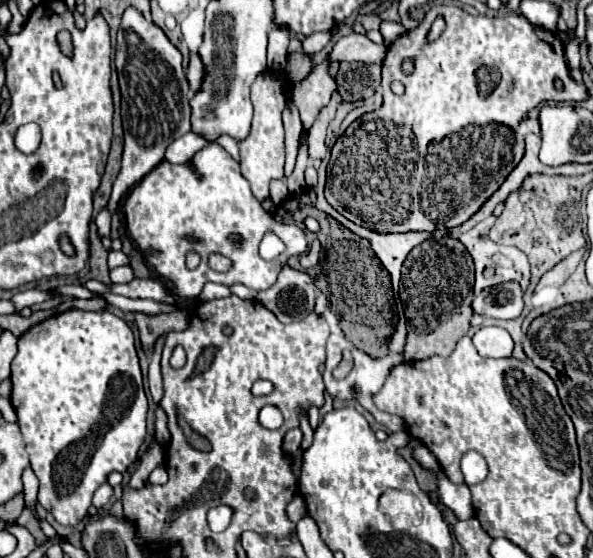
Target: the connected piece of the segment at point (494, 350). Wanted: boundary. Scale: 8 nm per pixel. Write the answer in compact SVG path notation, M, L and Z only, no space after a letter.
M482 327L476 331L472 341L482 357L502 359L502 357L510 357L514 349L514 341L510 333L502 327Z

